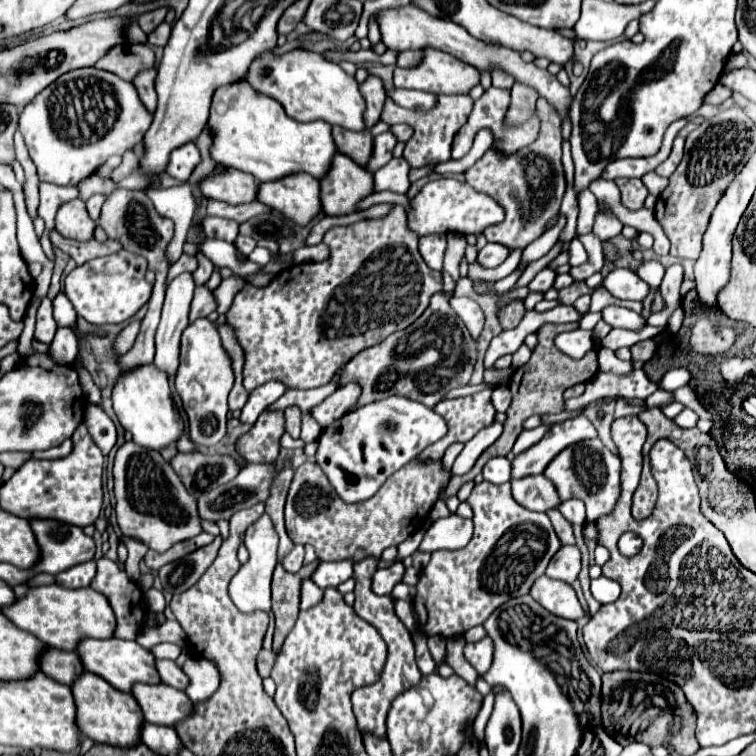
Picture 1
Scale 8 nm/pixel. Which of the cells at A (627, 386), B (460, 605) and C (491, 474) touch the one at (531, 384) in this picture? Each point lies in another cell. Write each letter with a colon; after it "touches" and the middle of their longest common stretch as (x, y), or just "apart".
A: touches (592, 377)
B: touches (462, 485)
C: touches (489, 459)

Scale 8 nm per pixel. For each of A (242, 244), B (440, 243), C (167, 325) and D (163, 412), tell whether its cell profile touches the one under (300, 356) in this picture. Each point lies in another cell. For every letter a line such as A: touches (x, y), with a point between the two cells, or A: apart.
A: apart
B: touches (423, 259)
C: apart
D: apart

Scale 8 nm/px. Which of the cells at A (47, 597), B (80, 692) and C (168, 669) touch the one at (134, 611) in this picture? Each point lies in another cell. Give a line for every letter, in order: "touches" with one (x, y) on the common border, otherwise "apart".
A: touches (107, 604)
B: apart
C: apart

